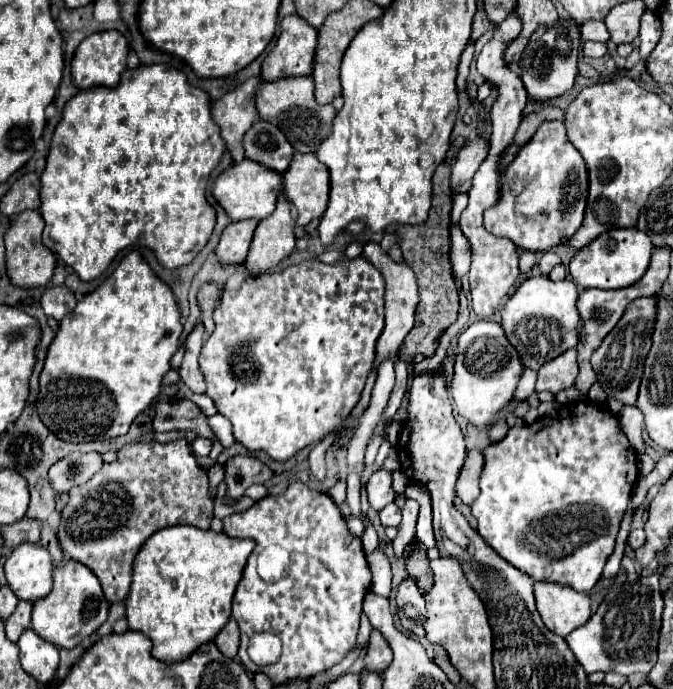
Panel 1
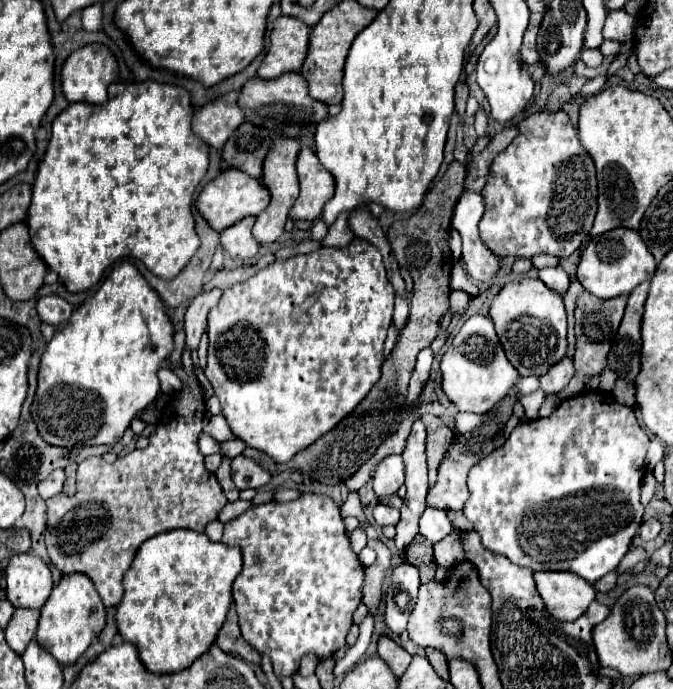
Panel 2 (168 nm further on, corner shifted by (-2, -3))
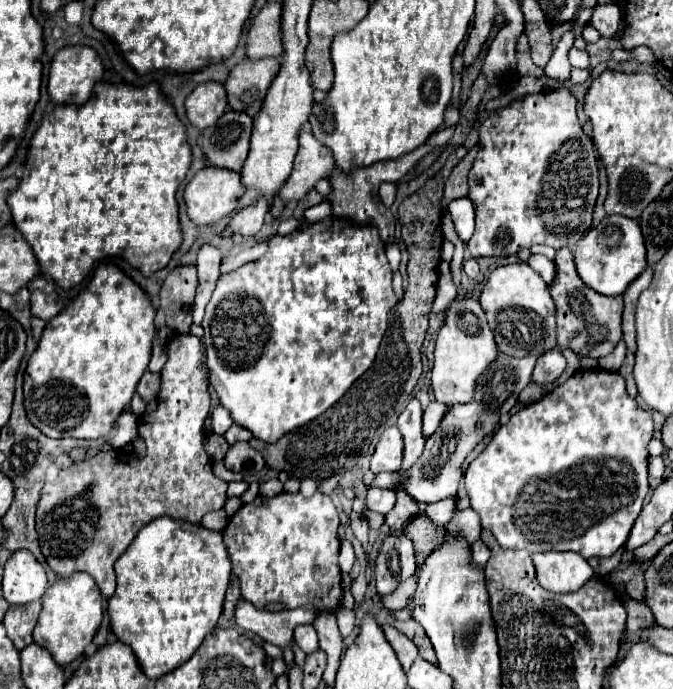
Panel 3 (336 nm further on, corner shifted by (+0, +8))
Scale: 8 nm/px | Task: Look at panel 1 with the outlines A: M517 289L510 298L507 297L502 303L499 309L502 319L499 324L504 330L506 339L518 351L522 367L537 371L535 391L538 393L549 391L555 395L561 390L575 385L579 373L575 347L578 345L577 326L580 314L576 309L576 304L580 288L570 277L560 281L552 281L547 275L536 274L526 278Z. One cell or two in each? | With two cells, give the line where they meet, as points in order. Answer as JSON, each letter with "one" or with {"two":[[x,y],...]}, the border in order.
{"A":{"two":[[574,349],[568,349],[555,358],[550,359],[537,371]]}}

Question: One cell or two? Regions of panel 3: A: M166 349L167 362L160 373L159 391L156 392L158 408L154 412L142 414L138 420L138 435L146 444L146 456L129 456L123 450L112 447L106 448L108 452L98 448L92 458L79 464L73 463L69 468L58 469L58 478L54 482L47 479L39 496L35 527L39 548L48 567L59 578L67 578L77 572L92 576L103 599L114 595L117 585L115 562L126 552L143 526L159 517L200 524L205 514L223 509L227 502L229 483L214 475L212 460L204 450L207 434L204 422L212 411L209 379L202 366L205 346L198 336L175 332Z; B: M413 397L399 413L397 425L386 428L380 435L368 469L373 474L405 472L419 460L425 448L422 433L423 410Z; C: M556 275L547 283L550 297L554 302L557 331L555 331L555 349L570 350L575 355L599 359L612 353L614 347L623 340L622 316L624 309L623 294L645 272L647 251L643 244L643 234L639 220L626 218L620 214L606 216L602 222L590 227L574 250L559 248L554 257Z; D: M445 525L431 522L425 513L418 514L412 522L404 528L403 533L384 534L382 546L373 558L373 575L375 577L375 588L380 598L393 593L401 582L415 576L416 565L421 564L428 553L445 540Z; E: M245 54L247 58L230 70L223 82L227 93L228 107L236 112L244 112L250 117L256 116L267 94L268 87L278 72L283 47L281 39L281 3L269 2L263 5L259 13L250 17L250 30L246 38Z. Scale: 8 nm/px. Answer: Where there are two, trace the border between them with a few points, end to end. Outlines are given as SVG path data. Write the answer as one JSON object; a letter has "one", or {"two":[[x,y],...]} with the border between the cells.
{"A":"one","B":{"two":[[397,425],[396,427],[401,434],[403,442],[400,471]]},"C":{"two":[[573,250],[572,262],[577,276],[588,287],[607,296],[622,297]]},"D":{"two":[[403,533],[412,543],[414,558],[417,563]]},"E":{"two":[[247,58],[260,59],[266,56],[273,56],[278,59]]}}

